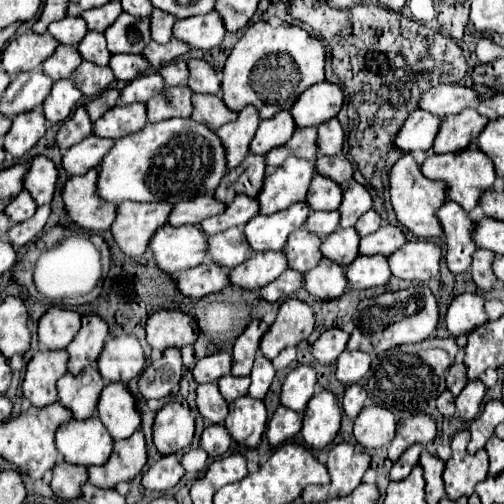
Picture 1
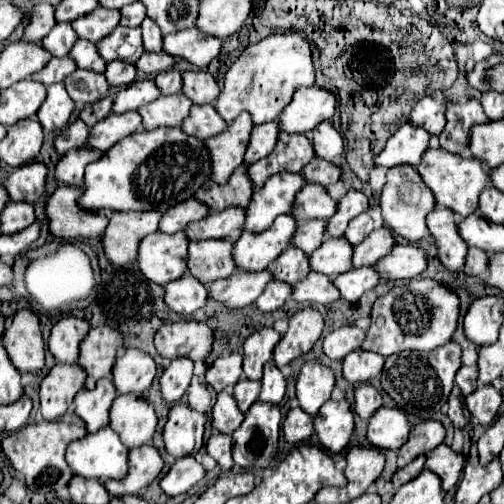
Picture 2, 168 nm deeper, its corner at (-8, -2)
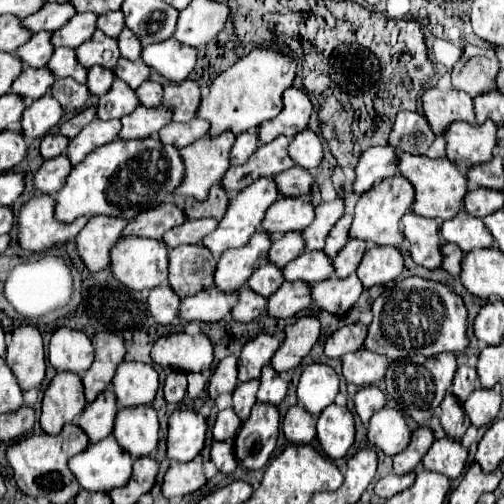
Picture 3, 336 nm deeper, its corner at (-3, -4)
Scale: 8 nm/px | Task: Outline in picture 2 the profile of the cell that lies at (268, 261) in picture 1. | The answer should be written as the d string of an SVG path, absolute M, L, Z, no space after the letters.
M238 268L228 278L212 282L208 288L212 300L218 300L228 308L244 308L256 302L268 282L272 282L270 270L246 272Z

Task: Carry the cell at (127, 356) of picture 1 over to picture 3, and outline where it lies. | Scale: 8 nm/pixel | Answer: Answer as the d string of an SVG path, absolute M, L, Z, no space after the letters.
M143 362L119 364L113 378L113 392L119 408L151 404L159 388L159 374L153 366Z

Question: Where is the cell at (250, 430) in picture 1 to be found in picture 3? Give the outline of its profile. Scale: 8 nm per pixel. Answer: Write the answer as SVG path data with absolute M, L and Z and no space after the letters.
M257 402L251 418L243 422L237 440L235 456L243 468L259 470L267 464L279 436L279 412L273 404Z

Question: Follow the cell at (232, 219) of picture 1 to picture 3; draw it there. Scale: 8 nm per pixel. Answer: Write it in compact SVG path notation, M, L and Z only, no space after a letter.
M205 218L205 220L187 220L181 226L171 228L169 232L163 234L163 242L167 244L167 248L175 248L181 244L199 244L209 232L213 232L213 228L217 226L217 220Z

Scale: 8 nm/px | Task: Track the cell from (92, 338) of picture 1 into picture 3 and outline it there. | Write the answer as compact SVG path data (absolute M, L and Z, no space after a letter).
M111 332L95 334L93 348L95 348L95 362L83 376L87 402L93 402L111 384L117 366L125 358L123 338L119 338Z

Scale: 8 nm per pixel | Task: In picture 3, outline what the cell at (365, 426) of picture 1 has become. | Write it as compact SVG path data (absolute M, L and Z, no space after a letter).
M383 408L375 412L369 422L369 442L383 450L387 456L395 456L403 452L409 444L411 430L401 416L401 412L393 408Z

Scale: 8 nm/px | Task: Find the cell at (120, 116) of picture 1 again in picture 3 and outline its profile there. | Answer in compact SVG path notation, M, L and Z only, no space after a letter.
M93 120L91 124L87 124L75 138L71 138L69 146L67 146L67 158L71 160L71 164L79 164L93 148L99 148L103 144L109 144L117 138L121 130L121 122L119 120Z

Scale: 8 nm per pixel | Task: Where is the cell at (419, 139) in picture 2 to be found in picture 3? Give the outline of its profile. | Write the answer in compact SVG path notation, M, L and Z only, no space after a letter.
M373 146L359 156L355 168L355 182L351 186L353 194L363 194L379 180L397 174L397 158L391 146Z

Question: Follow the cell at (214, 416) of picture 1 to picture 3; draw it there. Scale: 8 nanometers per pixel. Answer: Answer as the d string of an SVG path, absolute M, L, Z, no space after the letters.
M233 408L221 410L217 414L215 426L213 426L213 440L215 442L233 442L237 432L239 432L239 428L241 428L241 420L233 412Z

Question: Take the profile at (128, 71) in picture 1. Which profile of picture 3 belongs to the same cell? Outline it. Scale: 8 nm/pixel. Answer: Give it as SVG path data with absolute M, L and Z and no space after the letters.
M89 68L87 70L87 88L91 92L91 96L103 96L103 92L107 92L111 88L115 80L115 74L109 68Z

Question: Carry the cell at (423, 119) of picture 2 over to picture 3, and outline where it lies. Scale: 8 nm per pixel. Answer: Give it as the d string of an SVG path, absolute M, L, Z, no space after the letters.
M399 112L391 134L389 134L389 144L397 152L411 152L411 154L425 154L427 148L433 144L435 134L431 132L425 116L417 112Z

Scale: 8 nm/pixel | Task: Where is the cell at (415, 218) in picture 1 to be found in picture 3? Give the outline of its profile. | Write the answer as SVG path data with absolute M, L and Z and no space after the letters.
M401 174L379 182L375 188L365 192L357 200L355 214L353 214L353 224L349 228L349 238L375 242L379 246L401 246L403 234L399 230L399 220L401 220L403 214L409 212L413 200L415 200L415 190Z

